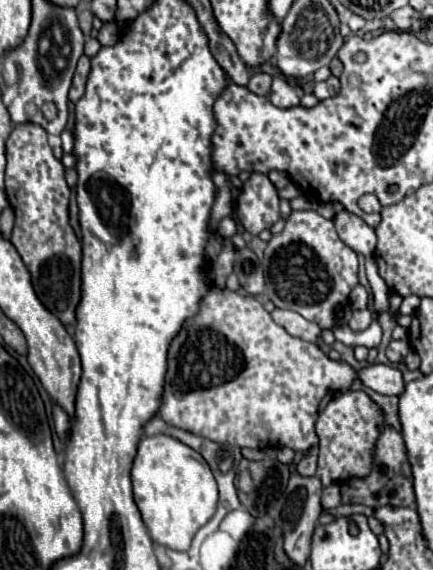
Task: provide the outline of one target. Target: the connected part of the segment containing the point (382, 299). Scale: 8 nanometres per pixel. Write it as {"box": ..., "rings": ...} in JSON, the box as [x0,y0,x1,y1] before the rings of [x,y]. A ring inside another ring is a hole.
{"box":[365,257,390,315],"rings":[[[369,257],[365,261],[365,269],[367,269],[367,279],[369,279],[369,285],[371,285],[371,293],[373,293],[375,313],[379,315],[379,313],[389,311],[390,291],[385,285],[385,281],[379,277],[379,271],[377,271],[377,265],[375,265],[373,257]]]}

